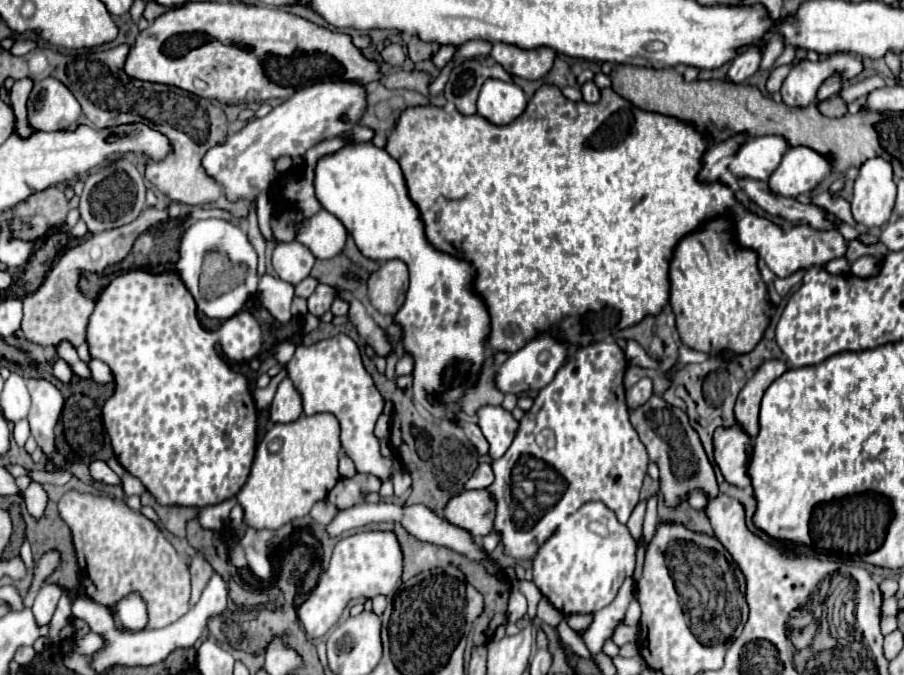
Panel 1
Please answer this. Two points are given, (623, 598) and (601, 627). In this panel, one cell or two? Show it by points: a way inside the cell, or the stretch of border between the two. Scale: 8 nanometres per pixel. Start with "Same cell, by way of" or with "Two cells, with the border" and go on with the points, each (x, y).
Same cell, by way of (601, 626)

